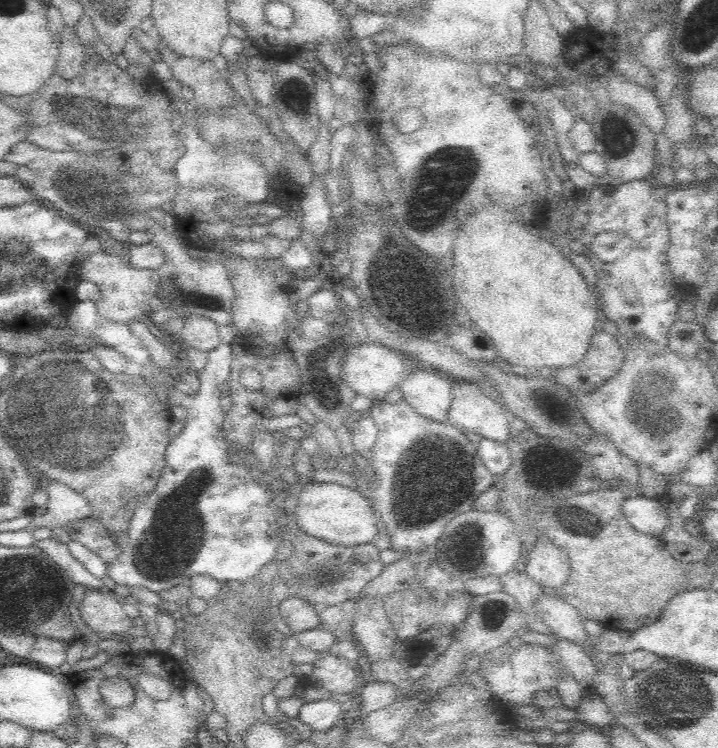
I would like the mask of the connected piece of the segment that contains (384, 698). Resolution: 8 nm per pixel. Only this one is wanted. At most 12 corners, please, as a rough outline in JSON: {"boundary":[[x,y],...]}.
{"boundary":[[388,681],[363,686],[353,703],[362,716],[394,702],[397,690]]}

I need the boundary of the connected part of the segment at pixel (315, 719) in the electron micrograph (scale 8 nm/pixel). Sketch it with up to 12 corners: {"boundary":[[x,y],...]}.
{"boundary":[[308,701],[297,719],[308,731],[330,730],[347,704]]}

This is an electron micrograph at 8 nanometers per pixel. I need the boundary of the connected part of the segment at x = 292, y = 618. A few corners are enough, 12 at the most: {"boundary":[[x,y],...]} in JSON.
{"boundary":[[287,591],[277,598],[292,636],[320,626],[319,608]]}

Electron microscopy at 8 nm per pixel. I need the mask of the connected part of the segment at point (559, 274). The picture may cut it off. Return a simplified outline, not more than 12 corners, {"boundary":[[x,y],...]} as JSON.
{"boundary":[[490,202],[454,244],[458,304],[510,369],[569,367],[597,293]]}

